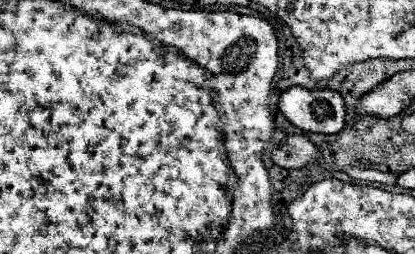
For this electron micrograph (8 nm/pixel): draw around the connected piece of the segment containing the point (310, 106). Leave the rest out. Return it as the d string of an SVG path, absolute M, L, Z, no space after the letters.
M288 88L278 102L280 112L300 130L318 134L338 134L344 128L346 106L334 90Z

